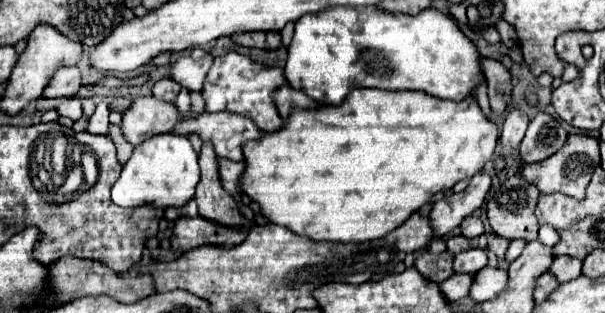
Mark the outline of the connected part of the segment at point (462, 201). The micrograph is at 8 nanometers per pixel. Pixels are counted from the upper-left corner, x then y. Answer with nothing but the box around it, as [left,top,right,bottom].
[430,171,490,239]

